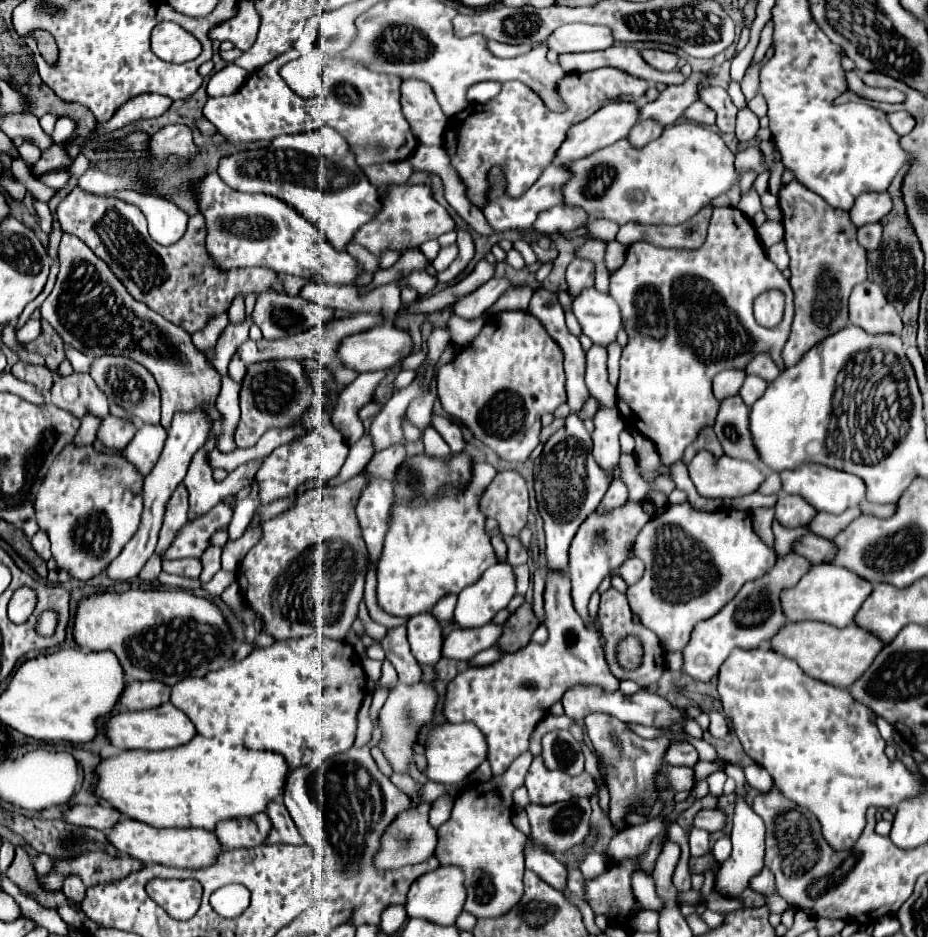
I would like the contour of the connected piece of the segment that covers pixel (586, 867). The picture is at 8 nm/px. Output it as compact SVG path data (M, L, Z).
M593 852L593 854L589 854L585 858L585 862L581 864L579 870L581 870L585 880L595 880L595 878L599 878L607 870L607 856Z

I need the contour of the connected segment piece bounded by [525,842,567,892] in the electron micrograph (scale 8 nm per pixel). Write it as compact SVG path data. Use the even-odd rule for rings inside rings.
M531 842L525 844L525 866L539 874L555 890L563 892L567 888L567 868L555 856L533 846Z

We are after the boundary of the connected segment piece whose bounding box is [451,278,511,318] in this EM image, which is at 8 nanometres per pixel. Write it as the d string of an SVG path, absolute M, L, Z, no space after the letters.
M491 278L489 282L485 282L481 288L477 288L475 292L471 292L469 296L463 296L459 298L453 306L451 306L451 312L455 316L461 316L461 318L477 318L477 316L483 316L491 306L493 302L509 288L509 280L501 280L501 278Z

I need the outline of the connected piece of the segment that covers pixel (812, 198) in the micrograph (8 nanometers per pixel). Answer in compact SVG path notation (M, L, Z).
M793 180L789 184L783 184L779 190L779 208L783 212L783 226L785 226L785 246L787 254L791 258L789 270L791 270L791 290L795 294L795 320L791 324L791 334L781 350L781 360L785 366L795 366L799 358L819 344L829 334L835 334L837 330L845 328L849 324L849 310L847 300L855 284L863 282L867 278L867 258L863 246L857 242L857 228L849 220L849 214L845 210L837 210L829 206L819 194L805 188L801 182Z

